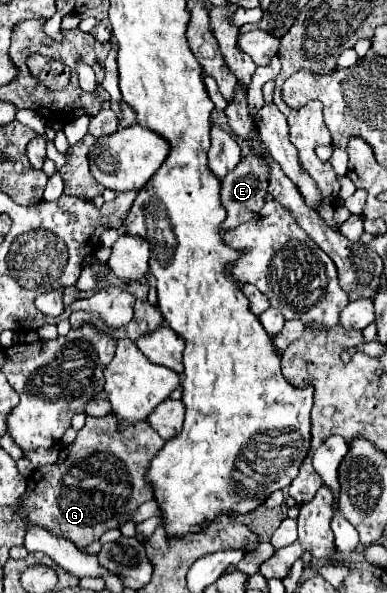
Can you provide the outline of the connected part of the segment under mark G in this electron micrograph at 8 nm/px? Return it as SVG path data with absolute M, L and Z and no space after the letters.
M115 415L105 417L87 417L87 423L81 431L77 431L75 441L69 445L69 453L61 453L57 463L51 467L39 467L27 479L25 493L25 515L35 525L41 525L61 537L71 539L79 549L97 541L109 527L117 529L119 523L131 519L131 513L149 499L153 499L153 491L145 483L145 473L149 461L155 453L165 445L165 439L157 437L147 421L137 421L129 429L119 429L119 419Z

